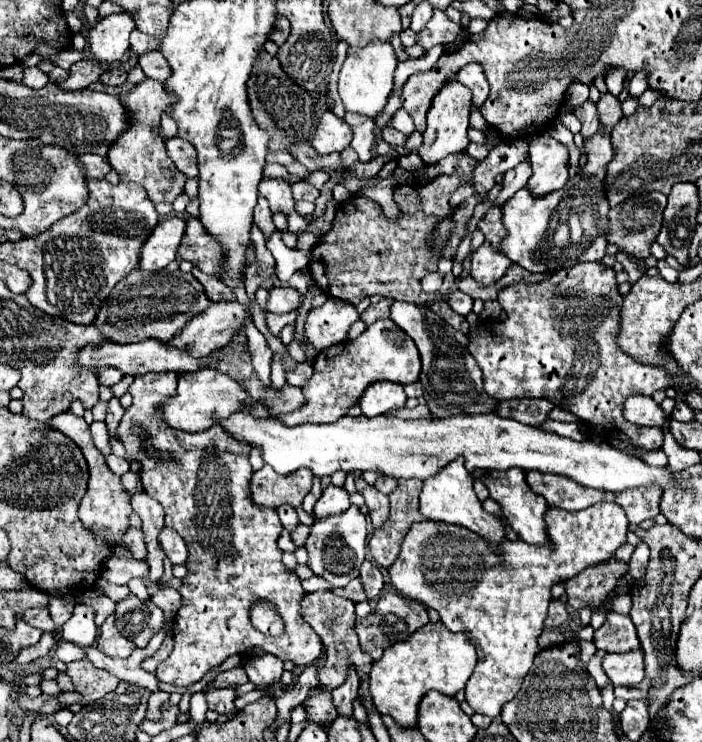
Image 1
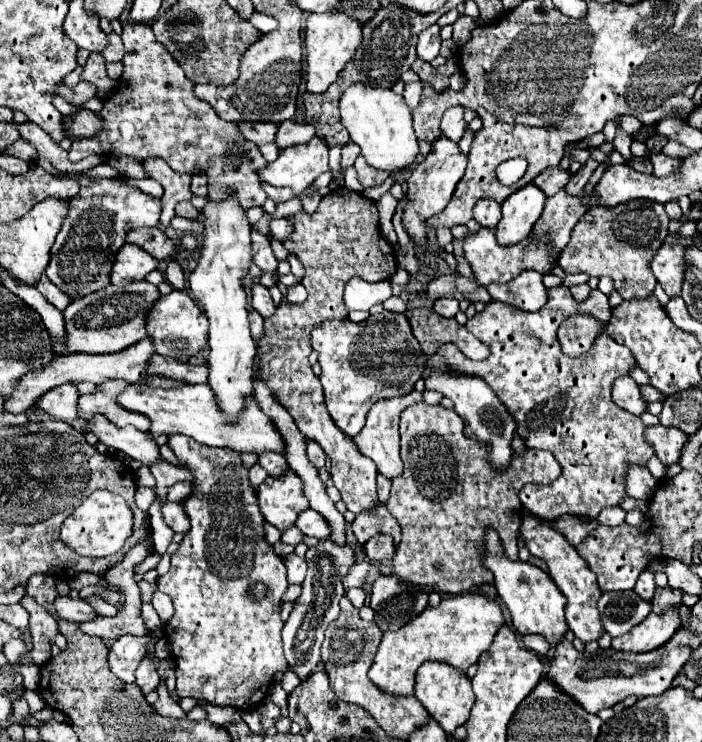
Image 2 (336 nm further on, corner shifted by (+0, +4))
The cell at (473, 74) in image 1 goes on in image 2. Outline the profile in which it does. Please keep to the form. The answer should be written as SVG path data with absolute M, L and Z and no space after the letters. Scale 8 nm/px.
M455 106L455 108L447 110L447 114L441 120L441 132L451 142L461 140L461 136L465 134L465 120L463 120L463 108L461 106Z

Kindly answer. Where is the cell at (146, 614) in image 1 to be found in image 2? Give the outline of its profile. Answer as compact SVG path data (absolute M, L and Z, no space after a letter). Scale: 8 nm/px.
M145 658L145 660L139 664L135 676L137 676L137 678L135 678L135 684L141 688L143 694L149 694L149 692L155 690L157 684L159 684L159 674L155 672L153 660L149 660L149 658Z

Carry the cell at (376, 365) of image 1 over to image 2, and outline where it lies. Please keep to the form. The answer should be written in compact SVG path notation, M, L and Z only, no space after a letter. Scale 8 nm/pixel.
M379 312L365 322L325 320L311 332L311 346L319 354L325 406L335 426L349 438L361 432L369 408L381 398L405 396L421 378L427 354L411 334L405 314Z

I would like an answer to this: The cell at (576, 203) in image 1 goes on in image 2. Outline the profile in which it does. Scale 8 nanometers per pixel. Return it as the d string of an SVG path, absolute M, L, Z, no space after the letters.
M479 230L475 234L465 236L465 240L463 240L463 252L465 252L465 260L471 266L473 280L479 286L487 286L491 282L505 284L505 282L513 280L521 270L527 270L527 268L535 268L537 272L547 274L547 270L555 266L555 260L549 258L551 246L547 246L547 242L523 240L521 244L515 244L515 246L499 246L495 242L495 230Z

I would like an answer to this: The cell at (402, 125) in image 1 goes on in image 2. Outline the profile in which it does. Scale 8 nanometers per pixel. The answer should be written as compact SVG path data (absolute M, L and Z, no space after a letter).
M411 82L411 84L405 84L405 90L403 90L403 98L405 98L405 104L415 110L415 106L419 104L419 98L421 98L421 82Z

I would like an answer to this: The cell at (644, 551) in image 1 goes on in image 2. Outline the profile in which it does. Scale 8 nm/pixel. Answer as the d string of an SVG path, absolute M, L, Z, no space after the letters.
M645 570L641 576L639 576L639 580L637 580L637 584L635 584L635 592L639 594L639 598L643 598L643 600L647 600L647 602L651 602L651 598L653 598L653 594L655 594L655 580L653 580L653 574L649 572L649 570Z

